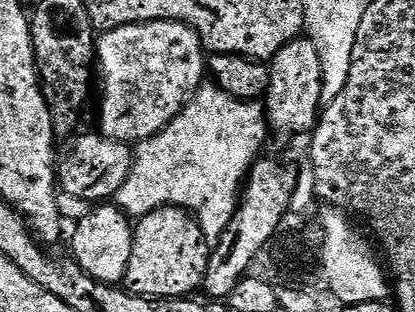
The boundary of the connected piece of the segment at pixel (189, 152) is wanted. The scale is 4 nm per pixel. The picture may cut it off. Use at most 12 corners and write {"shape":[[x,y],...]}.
{"shape":[[198,86],[115,196],[220,239],[262,153],[260,101]]}

